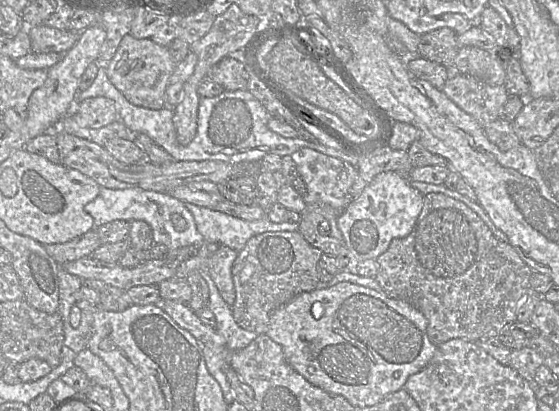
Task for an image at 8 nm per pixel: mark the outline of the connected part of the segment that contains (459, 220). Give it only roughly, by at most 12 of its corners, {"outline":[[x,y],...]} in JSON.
{"outline":[[424,196],[376,258],[439,346],[499,337],[533,270],[464,203]]}

